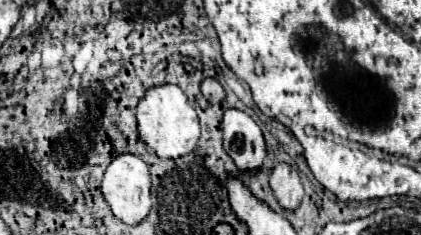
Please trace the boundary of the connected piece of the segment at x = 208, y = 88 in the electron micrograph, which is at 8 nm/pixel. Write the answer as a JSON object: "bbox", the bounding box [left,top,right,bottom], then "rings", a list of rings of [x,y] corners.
{"bbox":[202,78,226,104],"rings":[[[206,78],[206,80],[202,82],[202,94],[204,94],[204,98],[206,98],[210,104],[220,104],[220,102],[226,98],[224,88],[222,88],[220,82],[216,82],[214,78]]]}

